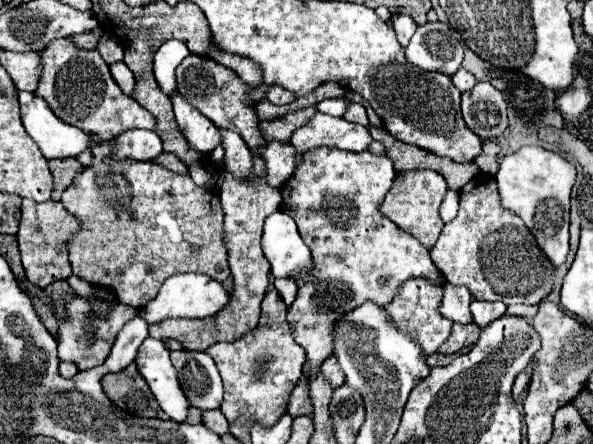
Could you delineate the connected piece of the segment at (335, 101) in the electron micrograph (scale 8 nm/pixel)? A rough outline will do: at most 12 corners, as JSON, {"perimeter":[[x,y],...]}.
{"perimeter":[[332,98],[316,104],[318,112],[342,116],[348,98]]}

